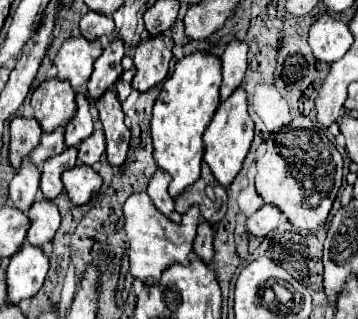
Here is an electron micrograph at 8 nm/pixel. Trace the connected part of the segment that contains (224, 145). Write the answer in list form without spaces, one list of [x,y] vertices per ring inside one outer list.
[[[239,86],[227,100],[219,104],[217,112],[213,114],[213,120],[209,122],[203,134],[203,142],[205,142],[203,160],[211,166],[213,176],[217,178],[217,182],[221,182],[221,186],[229,186],[233,178],[237,176],[237,172],[241,170],[241,164],[249,152],[251,140],[253,140],[253,120],[247,112],[247,92],[243,86]]]

